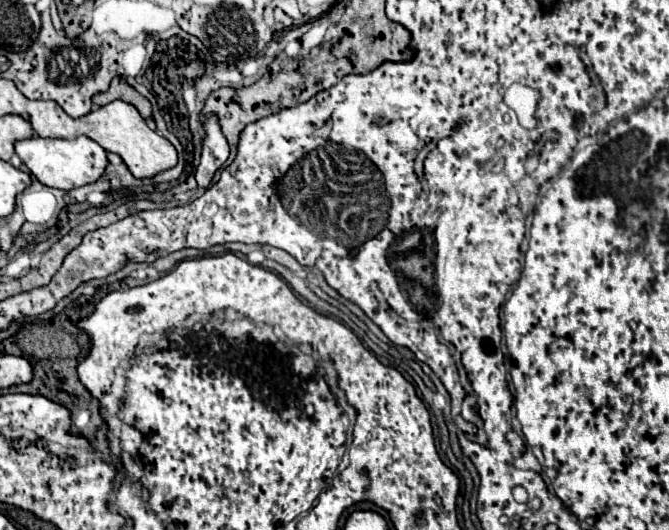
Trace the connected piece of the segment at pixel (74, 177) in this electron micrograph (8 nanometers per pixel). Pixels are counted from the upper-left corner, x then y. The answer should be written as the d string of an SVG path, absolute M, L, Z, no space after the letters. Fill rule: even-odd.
M33 134L27 140L15 142L15 154L21 162L31 170L31 174L45 186L73 190L91 182L97 182L107 166L107 152L87 136L79 136L73 140L61 138L41 138Z

